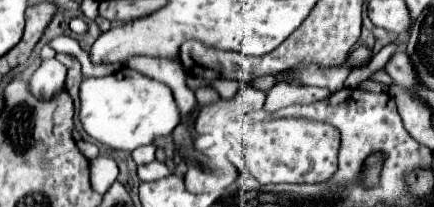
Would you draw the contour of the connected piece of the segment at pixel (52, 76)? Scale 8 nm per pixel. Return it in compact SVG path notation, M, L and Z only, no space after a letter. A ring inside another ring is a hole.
M55 57L45 59L39 65L39 69L31 75L29 87L37 97L51 99L53 95L57 95L65 89L65 75L67 75L67 69L61 61L57 61Z

